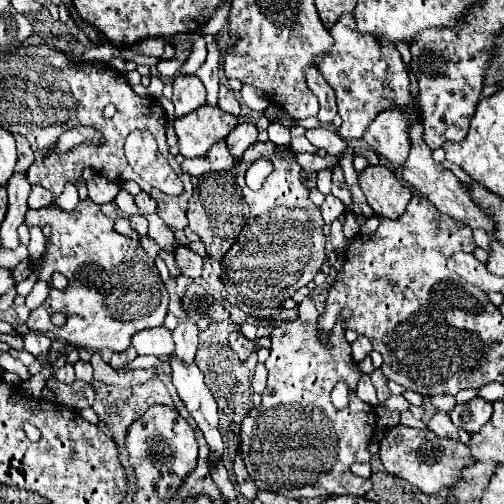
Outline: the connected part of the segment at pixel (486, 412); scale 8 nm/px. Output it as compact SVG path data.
M474 398L466 404L456 404L452 410L452 422L454 426L464 428L466 432L478 432L492 416L492 404L482 400L482 398Z

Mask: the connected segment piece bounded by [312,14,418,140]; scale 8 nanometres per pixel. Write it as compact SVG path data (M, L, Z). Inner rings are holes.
M344 14L340 20L328 30L334 38L334 44L328 52L314 56L312 64L320 70L326 82L334 88L338 100L338 114L342 118L342 126L338 134L344 140L358 140L360 132L368 126L368 122L384 110L384 106L408 110L416 108L418 100L410 94L410 76L408 68L402 62L396 46L382 46L374 36L364 36L358 26L354 14Z

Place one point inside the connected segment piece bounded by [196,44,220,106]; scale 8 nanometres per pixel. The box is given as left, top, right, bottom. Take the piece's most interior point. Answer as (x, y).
(208, 72)

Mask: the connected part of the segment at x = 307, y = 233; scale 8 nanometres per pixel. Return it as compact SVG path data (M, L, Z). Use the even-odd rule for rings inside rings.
M258 142L248 148L240 160L236 182L240 184L240 196L248 208L248 220L244 220L244 236L236 240L234 248L220 260L222 282L230 298L244 304L244 312L250 316L262 316L268 310L280 308L292 294L306 286L326 260L326 236L322 232L324 220L320 208L308 198L308 190L300 182L300 164L290 158L278 158L272 142ZM260 156L272 158L274 170L266 178L260 190L248 190L244 182L246 170Z

